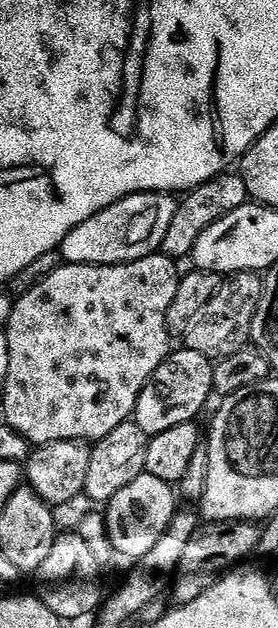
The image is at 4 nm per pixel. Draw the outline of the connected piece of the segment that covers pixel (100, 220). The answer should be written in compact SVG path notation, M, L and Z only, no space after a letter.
M153 192L143 194L127 194L108 206L102 206L88 218L80 219L73 230L67 232L65 238L59 243L59 254L62 254L66 263L79 262L91 266L112 266L115 262L126 261L128 250L133 250L136 246L141 246L153 234L153 229L157 226L157 198L158 195Z

